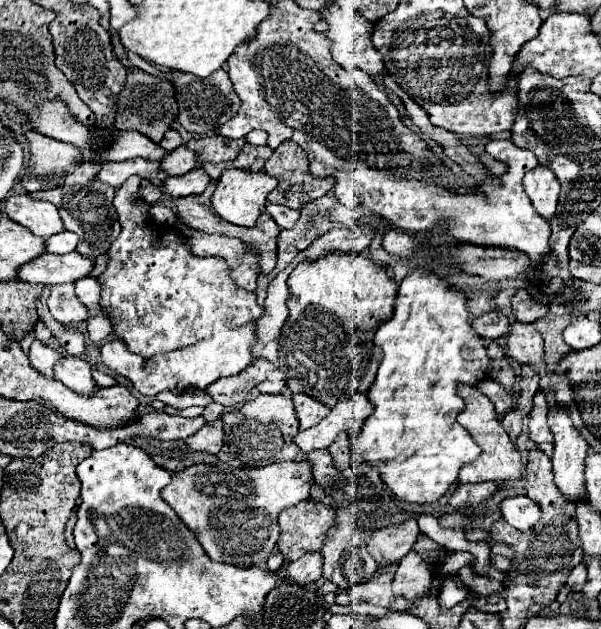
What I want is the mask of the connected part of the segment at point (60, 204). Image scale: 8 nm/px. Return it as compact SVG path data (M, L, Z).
M92 181L90 185L82 185L82 189L80 187L56 187L56 189L48 189L48 191L36 191L36 193L30 193L30 197L50 201L62 211L60 215L62 215L62 221L66 223L66 229L78 233L82 239L82 243L76 247L76 251L84 253L86 257L98 257L98 255L106 253L110 249L110 245L116 241L116 235L120 233L118 215L112 205L114 189L102 181Z

